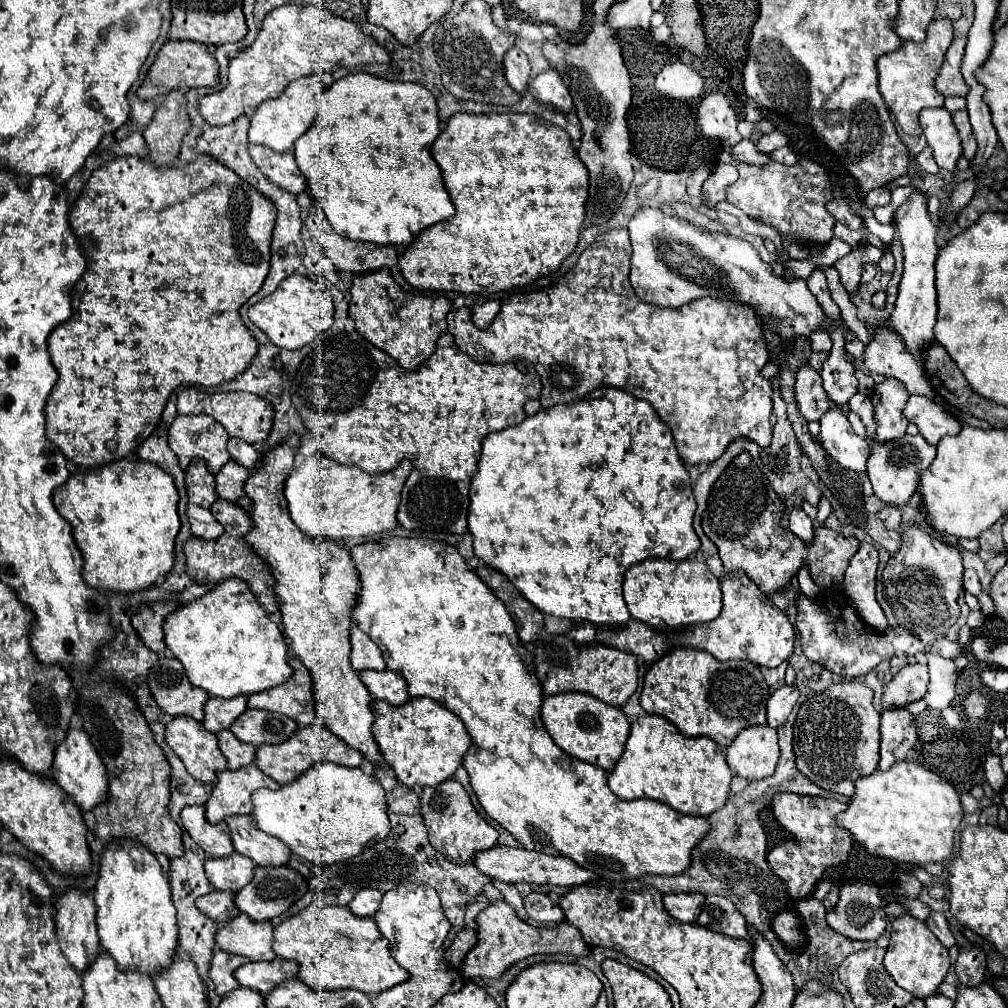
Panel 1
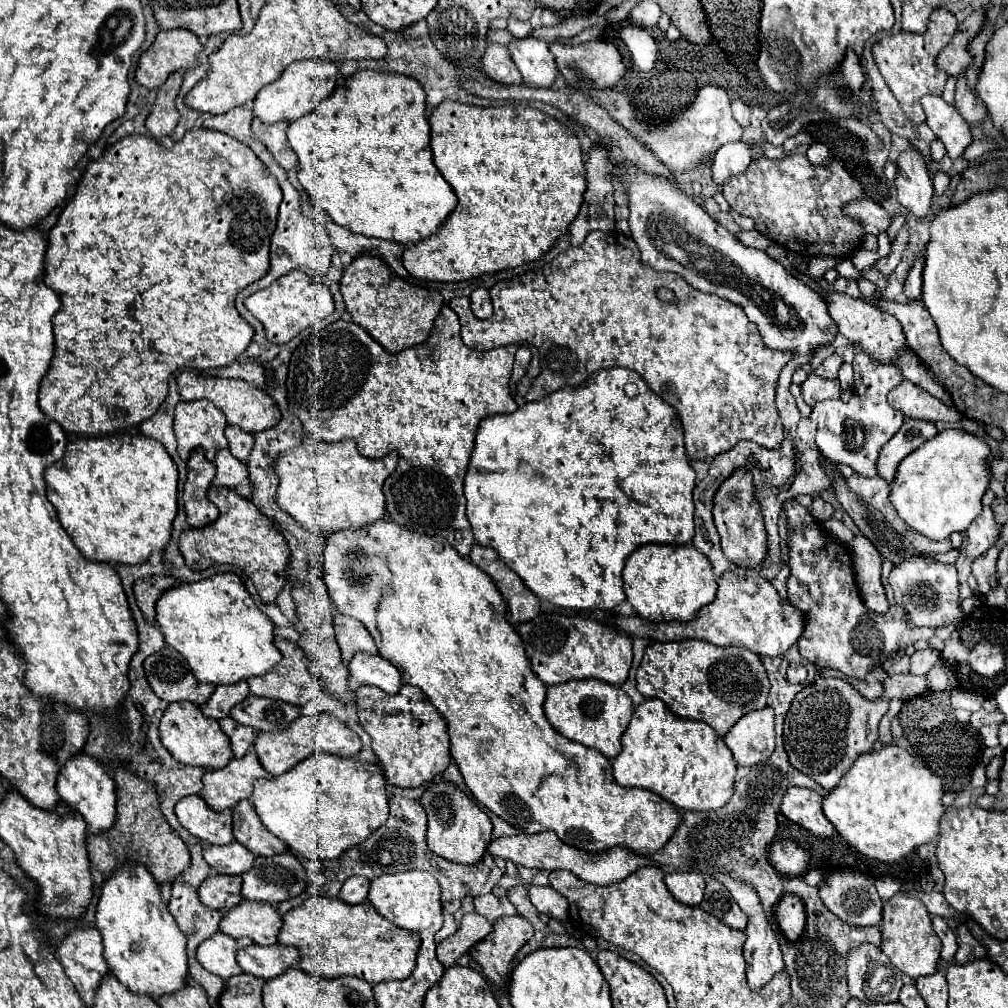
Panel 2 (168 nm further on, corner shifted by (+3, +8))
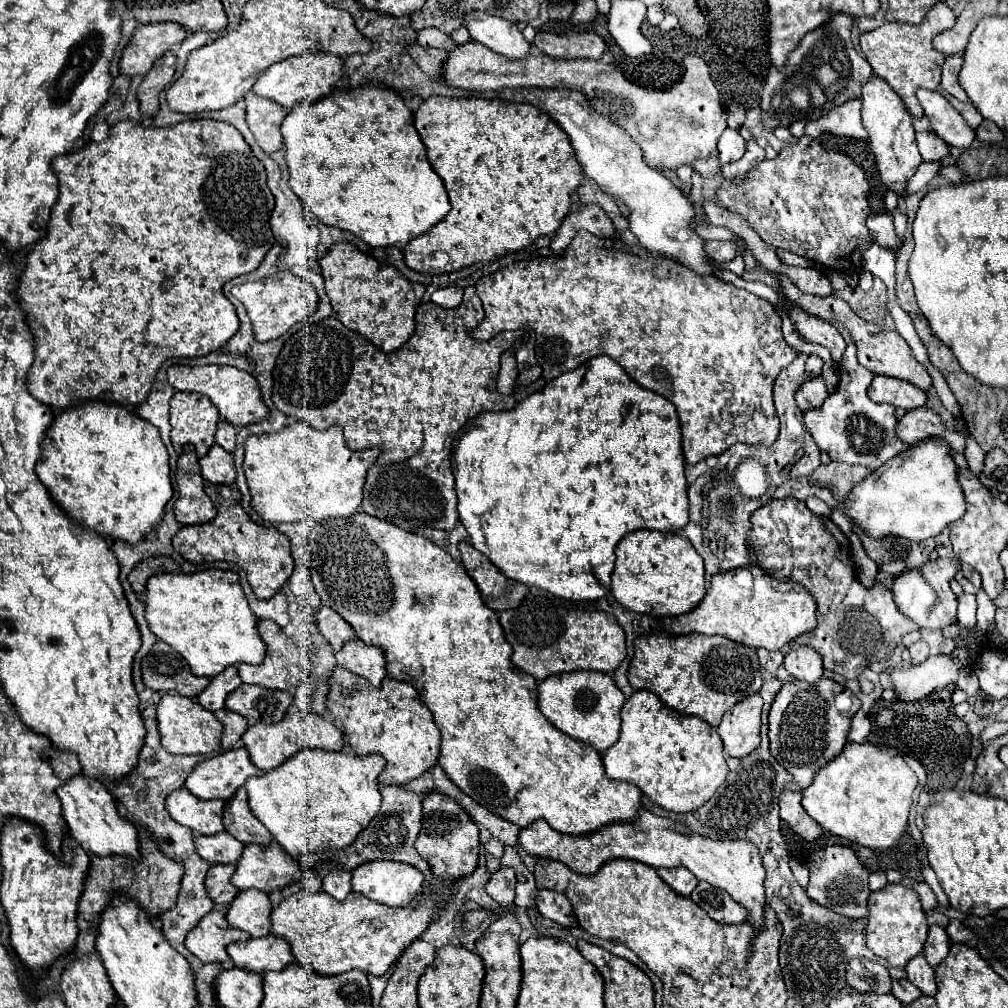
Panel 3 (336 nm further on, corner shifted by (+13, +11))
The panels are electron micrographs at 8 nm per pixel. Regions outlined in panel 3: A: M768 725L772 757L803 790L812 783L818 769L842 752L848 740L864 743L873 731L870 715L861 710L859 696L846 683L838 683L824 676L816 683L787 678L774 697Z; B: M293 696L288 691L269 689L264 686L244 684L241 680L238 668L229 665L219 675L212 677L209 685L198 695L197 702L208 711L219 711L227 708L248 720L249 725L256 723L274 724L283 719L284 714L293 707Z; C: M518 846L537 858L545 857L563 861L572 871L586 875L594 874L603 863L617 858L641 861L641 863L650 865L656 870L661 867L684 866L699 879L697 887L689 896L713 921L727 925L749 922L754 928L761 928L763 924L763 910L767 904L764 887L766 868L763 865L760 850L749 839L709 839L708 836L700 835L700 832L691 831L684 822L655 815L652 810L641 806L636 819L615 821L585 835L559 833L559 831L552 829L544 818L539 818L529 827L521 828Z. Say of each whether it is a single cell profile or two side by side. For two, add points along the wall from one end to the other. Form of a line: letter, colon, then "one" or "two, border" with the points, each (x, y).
A: two, border (860, 710), (851, 718), (846, 736), (848, 739)
B: two, border (242, 683), (226, 696), (224, 701), (225, 707)
C: two, border (699, 880), (706, 880), (715, 886), (723, 888), (745, 909), (747, 921)

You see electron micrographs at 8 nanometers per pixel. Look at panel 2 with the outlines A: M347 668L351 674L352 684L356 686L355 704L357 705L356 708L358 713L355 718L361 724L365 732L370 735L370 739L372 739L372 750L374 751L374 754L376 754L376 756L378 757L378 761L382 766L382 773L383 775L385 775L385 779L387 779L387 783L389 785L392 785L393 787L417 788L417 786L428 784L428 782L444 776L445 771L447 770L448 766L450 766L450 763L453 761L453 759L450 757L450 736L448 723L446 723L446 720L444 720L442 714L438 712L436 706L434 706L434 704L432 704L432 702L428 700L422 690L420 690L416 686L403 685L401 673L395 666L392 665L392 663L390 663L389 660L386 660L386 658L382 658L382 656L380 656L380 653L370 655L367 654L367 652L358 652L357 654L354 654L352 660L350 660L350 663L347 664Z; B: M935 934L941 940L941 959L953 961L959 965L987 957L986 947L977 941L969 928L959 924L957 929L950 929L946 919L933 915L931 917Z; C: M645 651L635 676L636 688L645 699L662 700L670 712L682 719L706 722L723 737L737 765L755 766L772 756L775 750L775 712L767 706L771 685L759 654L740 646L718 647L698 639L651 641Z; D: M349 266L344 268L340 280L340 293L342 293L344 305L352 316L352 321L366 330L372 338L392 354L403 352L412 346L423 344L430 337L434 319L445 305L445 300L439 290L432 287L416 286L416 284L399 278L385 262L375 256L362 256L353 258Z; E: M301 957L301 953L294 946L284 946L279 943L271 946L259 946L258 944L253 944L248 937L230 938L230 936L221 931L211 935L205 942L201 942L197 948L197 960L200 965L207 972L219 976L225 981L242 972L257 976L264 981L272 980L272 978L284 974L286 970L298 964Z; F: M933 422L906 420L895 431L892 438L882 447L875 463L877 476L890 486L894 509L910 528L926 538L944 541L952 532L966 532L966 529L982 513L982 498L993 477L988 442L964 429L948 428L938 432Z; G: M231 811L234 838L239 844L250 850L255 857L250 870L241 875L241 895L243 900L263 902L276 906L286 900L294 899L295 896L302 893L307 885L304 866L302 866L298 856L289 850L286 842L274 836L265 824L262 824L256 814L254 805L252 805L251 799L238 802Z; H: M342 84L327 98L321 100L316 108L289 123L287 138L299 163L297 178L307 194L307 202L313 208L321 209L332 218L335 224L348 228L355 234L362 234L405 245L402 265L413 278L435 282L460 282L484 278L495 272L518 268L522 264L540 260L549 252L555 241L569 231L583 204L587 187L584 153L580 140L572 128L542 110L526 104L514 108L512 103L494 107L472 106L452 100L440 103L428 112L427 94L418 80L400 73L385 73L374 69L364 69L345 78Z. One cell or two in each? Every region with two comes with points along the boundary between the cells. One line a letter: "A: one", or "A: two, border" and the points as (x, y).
A: two, border (402, 684), (399, 690), (392, 694), (375, 685), (359, 684), (356, 686)
B: two, border (955, 931), (957, 948), (953, 960)
C: two, border (766, 706), (752, 709), (745, 713), (723, 737)
D: one
E: two, border (252, 944), (242, 947), (236, 953), (237, 963), (243, 971)
F: two, border (938, 433), (931, 439), (924, 441), (897, 466), (895, 476), (888, 484)
G: two, border (288, 850), (275, 855), (258, 855), (255, 857)
H: two, border (429, 112), (434, 165), (454, 192), (456, 205), (435, 232), (405, 245)

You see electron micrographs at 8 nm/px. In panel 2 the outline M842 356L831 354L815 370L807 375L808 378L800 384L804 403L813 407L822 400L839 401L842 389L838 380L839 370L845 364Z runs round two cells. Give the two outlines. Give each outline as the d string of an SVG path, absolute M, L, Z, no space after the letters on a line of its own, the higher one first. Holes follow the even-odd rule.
M833 353L831 356L824 359L824 362L822 362L818 368L815 370L812 369L811 373L818 374L818 376L827 380L836 380L838 379L839 370L841 370L842 366L845 364L842 359L842 356Z
M809 373L807 377L808 378L800 384L804 403L813 407L822 400L833 399L839 401L842 389L838 379L831 381L813 373Z

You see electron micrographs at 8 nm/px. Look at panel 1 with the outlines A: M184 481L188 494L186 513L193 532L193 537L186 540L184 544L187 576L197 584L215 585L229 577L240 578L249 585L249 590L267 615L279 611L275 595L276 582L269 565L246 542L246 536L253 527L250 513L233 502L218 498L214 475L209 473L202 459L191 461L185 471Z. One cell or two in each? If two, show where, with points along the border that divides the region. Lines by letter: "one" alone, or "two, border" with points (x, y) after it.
A: two, border (218, 498), (210, 506), (210, 511), (222, 527), (222, 531), (211, 539), (193, 537)

